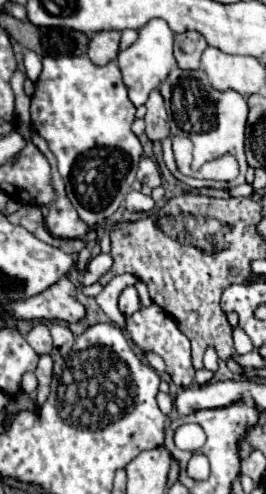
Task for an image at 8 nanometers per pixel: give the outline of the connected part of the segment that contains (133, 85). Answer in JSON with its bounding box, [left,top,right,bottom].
[118,18,176,106]

